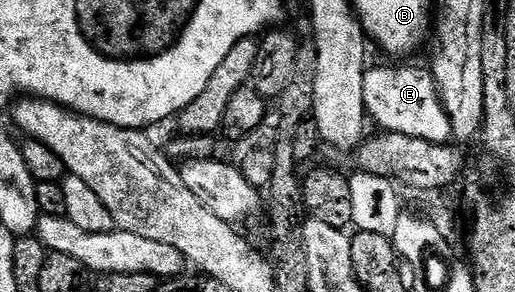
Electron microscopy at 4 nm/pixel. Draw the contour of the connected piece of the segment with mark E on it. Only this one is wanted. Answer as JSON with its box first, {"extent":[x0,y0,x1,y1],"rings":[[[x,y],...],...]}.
{"extent":[363,67,453,143],"rings":[[[373,67],[365,72],[363,81],[363,101],[370,120],[378,123],[381,131],[403,133],[407,137],[419,137],[432,143],[449,143],[453,130],[447,117],[441,96],[437,94],[437,83],[433,80],[432,70],[421,67]]]}

